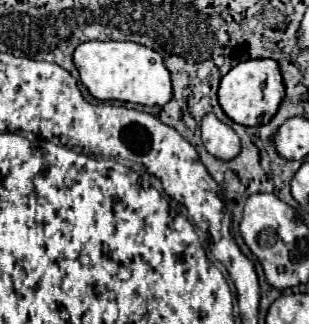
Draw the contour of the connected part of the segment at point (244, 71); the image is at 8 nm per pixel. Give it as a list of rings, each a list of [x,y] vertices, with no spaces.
[[[259,58],[259,60],[245,60],[239,62],[235,68],[231,68],[219,86],[219,104],[225,110],[225,114],[243,126],[259,126],[267,124],[281,100],[285,98],[285,86],[283,86],[283,76],[281,76],[281,66],[277,60],[271,58]]]

